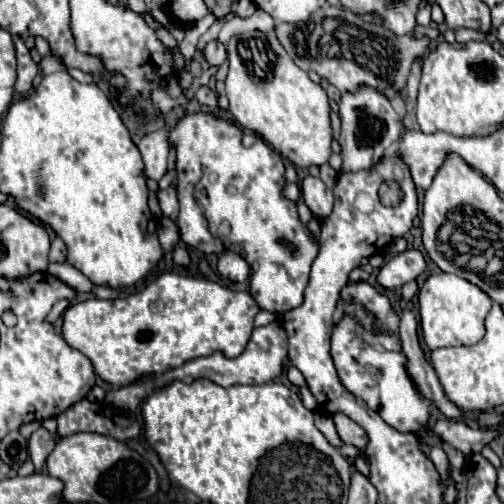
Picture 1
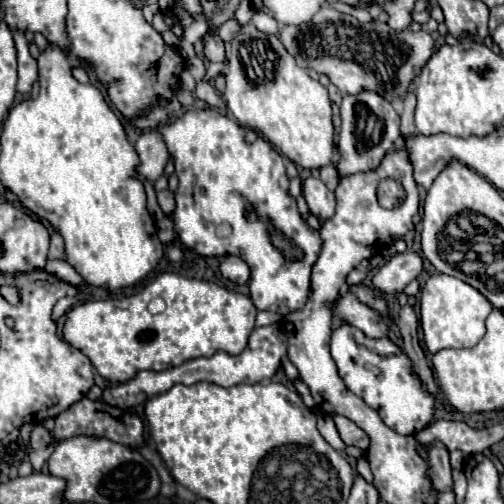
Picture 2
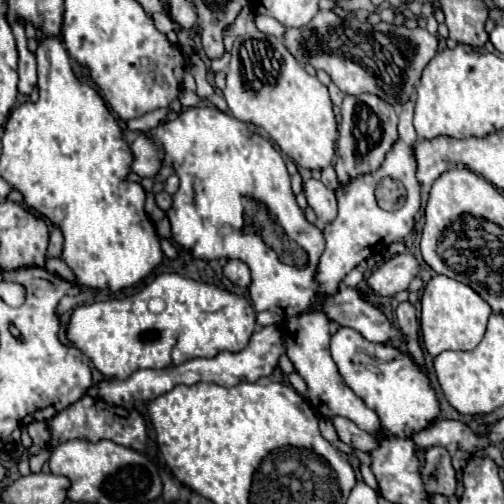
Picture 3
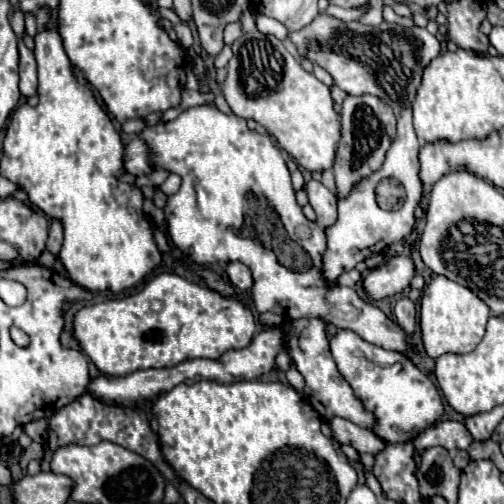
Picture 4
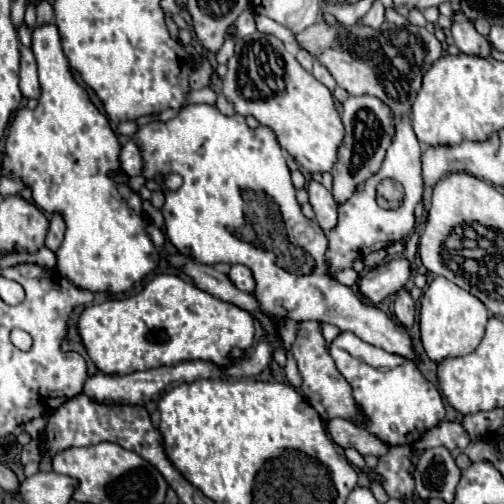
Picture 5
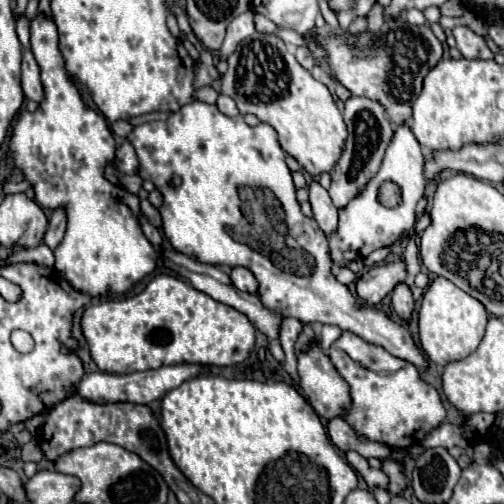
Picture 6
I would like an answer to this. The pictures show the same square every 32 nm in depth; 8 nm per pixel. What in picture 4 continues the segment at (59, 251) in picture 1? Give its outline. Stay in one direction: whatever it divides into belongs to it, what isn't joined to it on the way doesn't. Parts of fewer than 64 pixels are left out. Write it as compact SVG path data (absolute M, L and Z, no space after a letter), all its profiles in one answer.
M52 220L50 224L50 232L48 232L48 242L46 242L46 248L56 256L60 252L60 246L62 246L62 234L64 234L64 226L60 220Z

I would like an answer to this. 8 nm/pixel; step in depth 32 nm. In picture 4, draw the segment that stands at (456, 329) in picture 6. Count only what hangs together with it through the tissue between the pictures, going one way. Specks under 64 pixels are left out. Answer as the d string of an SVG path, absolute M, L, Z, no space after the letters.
M434 276L430 284L424 286L420 298L420 330L424 350L430 358L440 358L444 354L468 354L472 352L486 330L486 322L490 318L488 306L468 288L444 278Z

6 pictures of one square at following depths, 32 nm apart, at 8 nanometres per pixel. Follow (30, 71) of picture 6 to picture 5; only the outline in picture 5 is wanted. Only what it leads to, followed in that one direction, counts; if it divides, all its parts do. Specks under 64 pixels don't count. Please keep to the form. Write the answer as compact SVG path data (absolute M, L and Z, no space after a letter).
M22 46L22 64L20 64L20 90L26 98L34 98L38 100L42 90L40 90L40 82L38 82L38 66L34 60L34 54L30 48Z

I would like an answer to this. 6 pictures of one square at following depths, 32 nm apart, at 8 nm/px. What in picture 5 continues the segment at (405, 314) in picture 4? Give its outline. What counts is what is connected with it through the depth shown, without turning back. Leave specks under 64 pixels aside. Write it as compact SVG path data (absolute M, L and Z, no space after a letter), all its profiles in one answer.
M400 288L394 294L394 312L396 312L398 322L410 330L410 326L414 322L414 300L406 288Z

